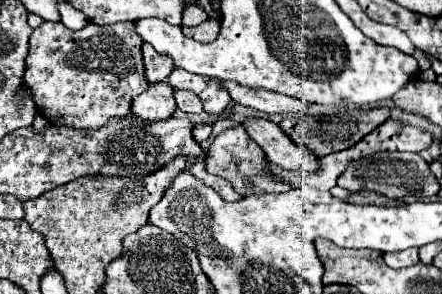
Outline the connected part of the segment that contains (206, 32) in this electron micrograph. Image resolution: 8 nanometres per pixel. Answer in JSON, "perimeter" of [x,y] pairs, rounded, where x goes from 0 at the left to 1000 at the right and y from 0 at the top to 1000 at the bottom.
{"perimeter":[[[471,65],[471,71],[462,71],[457,85],[443,85],[443,92],[412,92],[412,112],[421,126],[457,139],[457,146],[484,139],[493,126],[493,105],[498,105],[498,71],[489,71],[489,65]]]}

